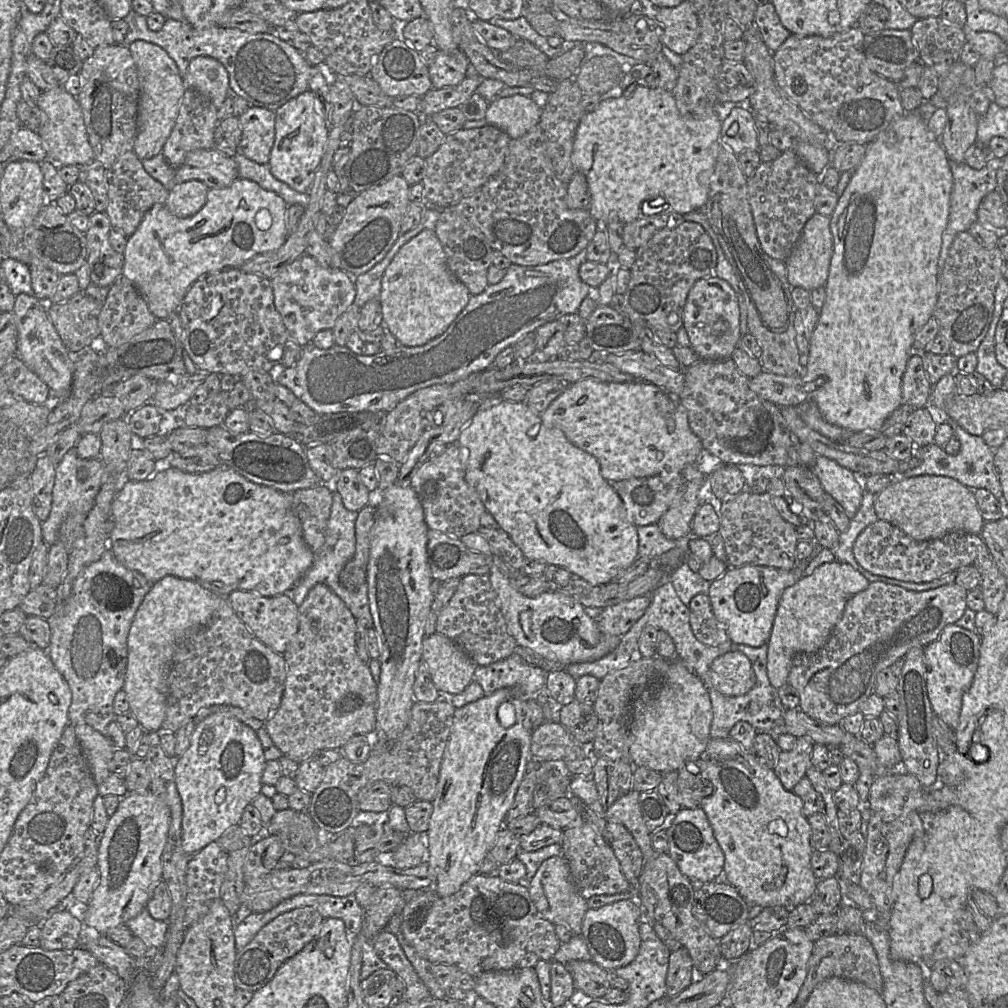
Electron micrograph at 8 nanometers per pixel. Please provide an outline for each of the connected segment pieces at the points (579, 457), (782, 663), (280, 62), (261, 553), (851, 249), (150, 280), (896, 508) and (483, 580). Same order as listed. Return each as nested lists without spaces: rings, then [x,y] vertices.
[[[504,400],[491,408],[477,411],[462,428],[457,441],[462,447],[469,450],[466,481],[475,489],[486,510],[520,548],[526,559],[561,566],[570,571],[575,577],[582,578],[591,585],[610,583],[638,558],[637,526],[630,521],[624,504],[612,484],[602,477],[598,460],[593,455],[573,445],[560,429],[545,426],[540,414],[531,410],[523,402],[508,400]]]
[[[833,561],[817,567],[809,576],[802,577],[794,585],[786,588],[779,599],[777,611],[767,641],[767,675],[770,684],[779,689],[787,684],[793,658],[801,653],[812,653],[821,649],[828,641],[834,627],[842,617],[847,600],[865,590],[869,581],[851,565]]]
[[[131,10],[124,20],[128,25],[128,30],[120,44],[129,47],[134,41],[143,40],[160,46],[175,61],[185,84],[190,62],[195,57],[208,56],[218,60],[226,68],[229,75],[229,94],[245,99],[250,106],[265,108],[275,112],[287,101],[309,89],[314,66],[307,61],[305,55],[297,50],[291,42],[281,40],[273,31],[250,34],[237,28],[223,28],[220,26],[196,29],[188,22],[168,18],[161,30],[152,31],[147,26],[146,17],[137,14],[134,10]]]
[[[219,466],[203,473],[186,473],[173,467],[156,473],[143,481],[128,481],[116,494],[111,504],[113,528],[109,534],[109,549],[116,560],[125,567],[141,573],[151,584],[165,576],[175,576],[196,582],[203,588],[219,596],[228,596],[236,590],[272,597],[288,593],[307,573],[314,562],[314,553],[303,539],[302,524],[293,509],[293,493],[285,493],[274,488],[255,484],[227,466]]]
[[[918,111],[905,113],[887,129],[880,132],[874,140],[866,144],[866,154],[840,196],[830,220],[833,237],[833,254],[825,287],[825,301],[819,311],[817,326],[810,341],[807,355],[806,372],[802,377],[809,400],[814,401],[822,416],[831,424],[850,432],[866,429],[878,429],[884,421],[903,404],[902,378],[909,357],[913,353],[915,335],[933,316],[938,300],[937,262],[942,244],[942,235],[947,226],[950,209],[950,196],[953,188],[953,176],[949,158],[940,143],[928,130],[927,121]]]
[[[242,178],[236,179],[232,184],[225,188],[209,189],[205,205],[195,215],[188,218],[176,217],[167,209],[165,204],[155,204],[149,211],[145,213],[136,231],[127,238],[122,275],[132,282],[132,284],[135,286],[135,288],[147,303],[150,312],[155,316],[157,320],[167,319],[172,313],[178,312],[188,289],[203,274],[216,273],[230,268],[239,268],[243,263],[253,258],[254,256],[273,251],[281,247],[289,235],[286,229],[287,208],[287,203],[278,194],[273,191],[263,189],[254,181]]]
[[[921,475],[894,480],[876,495],[874,509],[878,519],[897,526],[917,541],[937,539],[953,531],[980,534],[985,523],[974,490],[945,476]]]
[[[468,574],[461,577],[454,595],[438,615],[436,632],[455,642],[479,666],[506,659],[517,647],[498,607],[497,595],[488,574]]]

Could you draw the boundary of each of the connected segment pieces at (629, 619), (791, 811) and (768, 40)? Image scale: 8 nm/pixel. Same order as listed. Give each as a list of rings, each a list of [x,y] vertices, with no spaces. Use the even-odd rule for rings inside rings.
[[[641,595],[605,607],[595,621],[604,634],[622,637],[642,617],[650,601],[649,595]]]
[[[729,737],[710,739],[700,758],[706,764],[710,782],[710,794],[702,799],[700,808],[707,815],[715,839],[723,851],[725,882],[733,886],[749,906],[782,906],[791,911],[809,902],[818,880],[810,865],[812,830],[803,814],[802,799],[783,787],[774,770],[761,765],[750,752],[744,751],[737,741]]]
[[[771,2],[757,7],[754,22],[760,30],[763,42],[771,52],[777,51],[791,35],[781,23]]]

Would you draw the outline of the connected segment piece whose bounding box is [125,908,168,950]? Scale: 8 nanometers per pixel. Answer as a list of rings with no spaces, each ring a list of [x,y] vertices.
[[[147,908],[128,920],[125,925],[131,930],[133,936],[140,938],[150,950],[163,948],[168,929],[167,921],[155,920]]]

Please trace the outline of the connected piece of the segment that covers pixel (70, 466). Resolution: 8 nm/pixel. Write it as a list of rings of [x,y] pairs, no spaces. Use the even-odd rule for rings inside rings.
[[[74,447],[71,448],[55,467],[51,510],[47,519],[41,523],[43,542],[50,546],[57,541],[59,528],[69,515],[87,514],[93,507],[95,498],[106,480],[107,470],[100,458],[81,459],[77,456]],[[80,468],[88,470],[88,478],[84,481],[77,478],[77,472]]]

